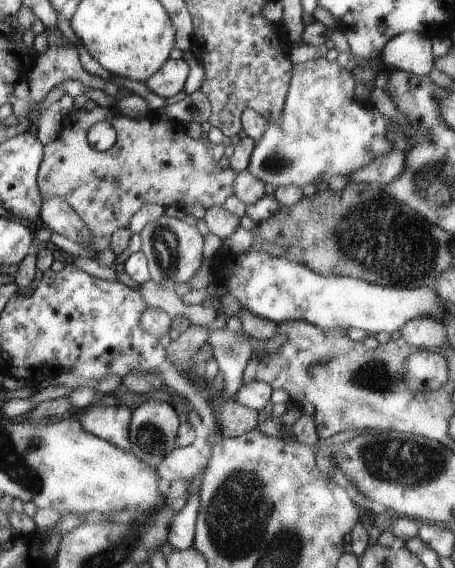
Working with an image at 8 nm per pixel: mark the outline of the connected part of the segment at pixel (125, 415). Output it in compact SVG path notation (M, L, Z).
M96 401L84 408L80 422L91 434L129 451L132 448L131 419L132 411L124 404L101 405Z

